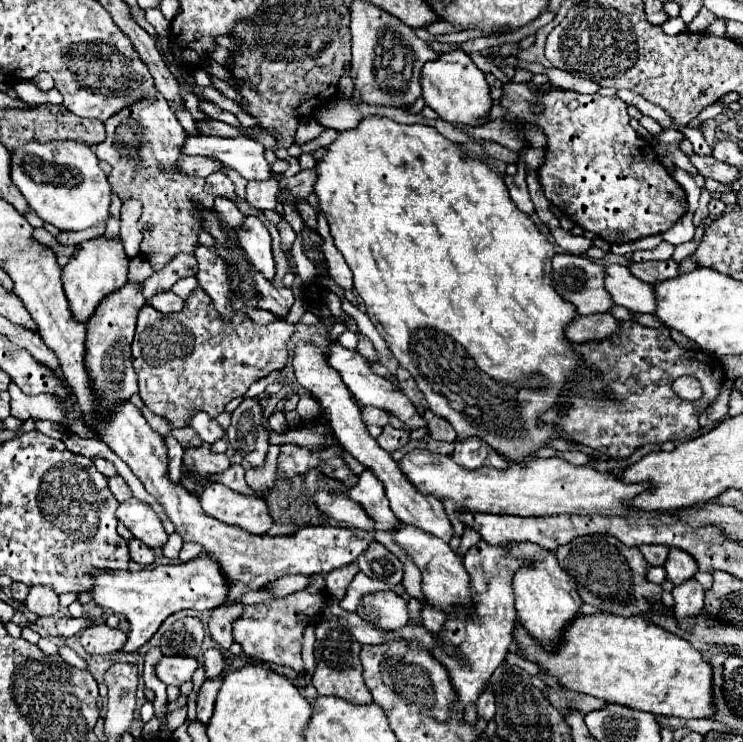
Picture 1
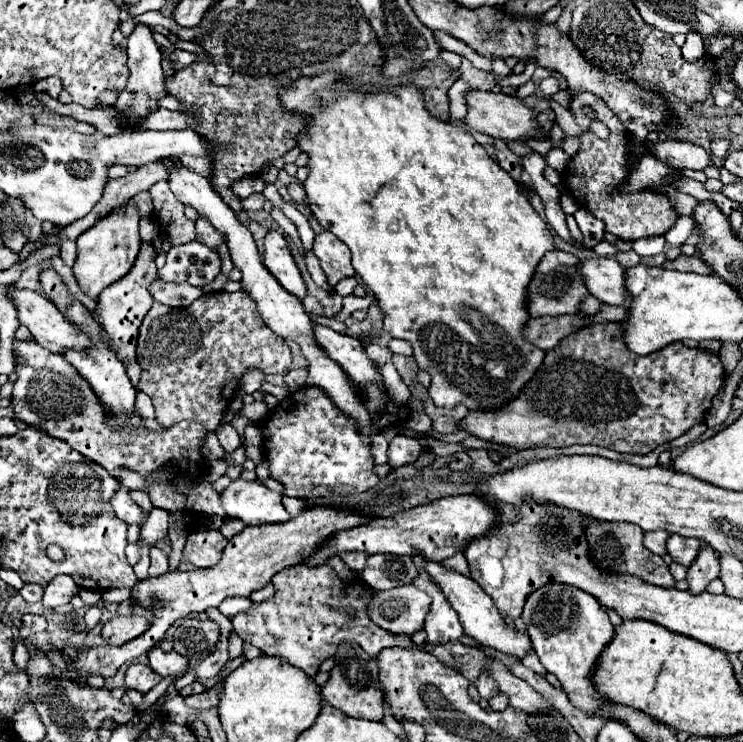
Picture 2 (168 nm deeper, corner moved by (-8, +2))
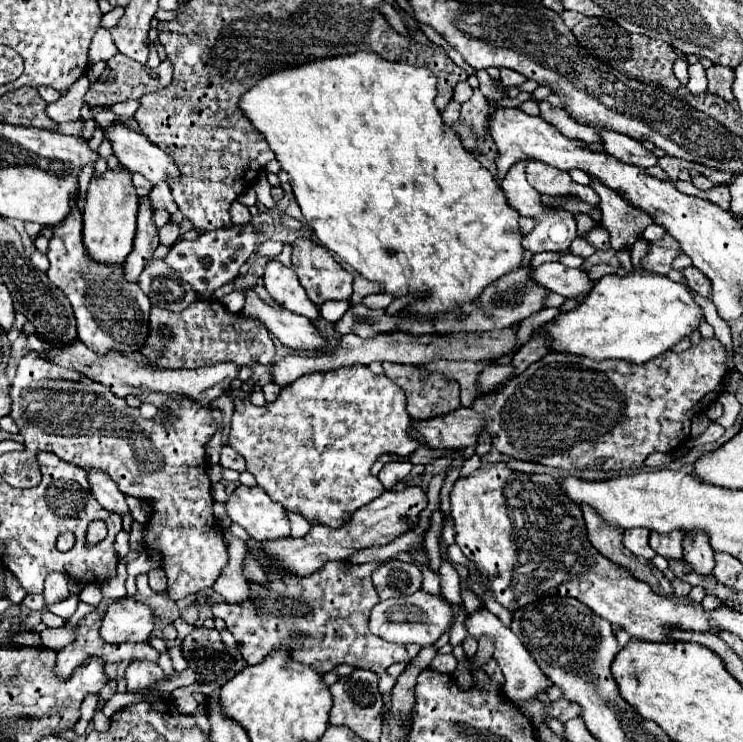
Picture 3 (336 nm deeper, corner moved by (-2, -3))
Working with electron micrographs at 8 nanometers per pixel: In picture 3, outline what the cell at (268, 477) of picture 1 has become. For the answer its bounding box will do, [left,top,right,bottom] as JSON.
[286,511,310,537]

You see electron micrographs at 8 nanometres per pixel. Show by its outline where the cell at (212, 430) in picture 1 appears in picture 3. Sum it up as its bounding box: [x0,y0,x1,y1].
[220,445,246,471]

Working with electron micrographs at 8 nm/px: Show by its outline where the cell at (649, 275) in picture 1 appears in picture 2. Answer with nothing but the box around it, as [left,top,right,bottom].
[664,256,712,274]

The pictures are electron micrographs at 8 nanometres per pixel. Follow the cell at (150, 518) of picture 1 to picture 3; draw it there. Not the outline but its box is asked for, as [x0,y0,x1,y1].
[88,471,130,527]

